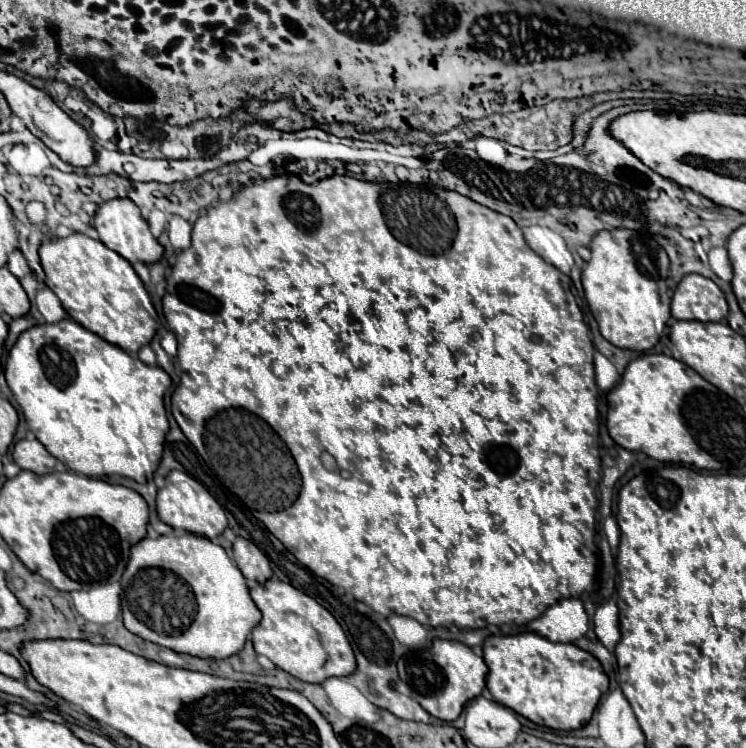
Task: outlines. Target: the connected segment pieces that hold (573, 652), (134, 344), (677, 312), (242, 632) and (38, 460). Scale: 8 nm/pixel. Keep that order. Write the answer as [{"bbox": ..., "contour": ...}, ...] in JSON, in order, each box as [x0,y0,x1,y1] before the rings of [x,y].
[{"bbox":[483,633,609,731],"contour":[[[537,633],[487,637],[483,659],[489,667],[487,689],[497,703],[557,731],[575,731],[587,725],[601,695],[609,689],[609,679],[597,657],[573,643],[553,643]]]},{"bbox":[39,233,158,353],"contour":[[[73,233],[65,239],[43,243],[39,247],[39,255],[45,271],[45,285],[59,297],[63,309],[69,313],[73,321],[85,325],[85,329],[89,329],[91,333],[105,337],[105,341],[109,341],[111,345],[121,345],[121,349],[125,349],[127,353],[137,353],[143,345],[151,343],[157,331],[158,316],[143,282],[127,259],[107,249],[101,241],[89,239],[81,233]]]},{"bbox":[671,273,729,321],"contour":[[[691,273],[681,279],[671,299],[671,315],[679,321],[721,321],[729,313],[723,291],[707,277]]]},{"bbox":[121,532,261,659],"contour":[[[186,532],[180,537],[161,535],[157,539],[143,539],[131,547],[129,563],[121,579],[123,587],[123,619],[125,627],[161,647],[169,647],[177,653],[193,655],[199,659],[227,659],[237,655],[251,629],[261,621],[261,611],[253,603],[245,577],[237,565],[229,559],[221,545],[211,543],[207,537]]]},{"bbox":[13,439,57,475],"contour":[[[23,439],[19,443],[15,443],[13,449],[13,459],[15,463],[25,469],[25,471],[33,471],[35,475],[47,475],[55,471],[55,463],[57,459],[35,439]]]}]

